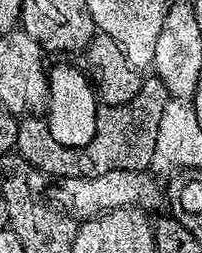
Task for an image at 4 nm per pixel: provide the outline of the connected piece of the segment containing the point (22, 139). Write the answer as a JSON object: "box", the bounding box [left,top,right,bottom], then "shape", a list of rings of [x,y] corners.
{"box":[16,74,169,178],"shape":[[[154,74],[145,77],[140,83],[140,93],[132,98],[130,102],[123,103],[122,106],[110,107],[105,105],[98,113],[98,126],[95,138],[82,148],[68,147],[54,138],[48,124],[40,122],[34,116],[23,115],[18,122],[18,138],[16,139],[17,155],[30,162],[32,166],[43,172],[44,175],[60,176],[67,178],[70,176],[98,177],[106,174],[109,170],[134,170],[135,172],[145,171],[152,164],[155,143],[158,140],[159,119],[166,108],[169,100],[166,86]]]}

